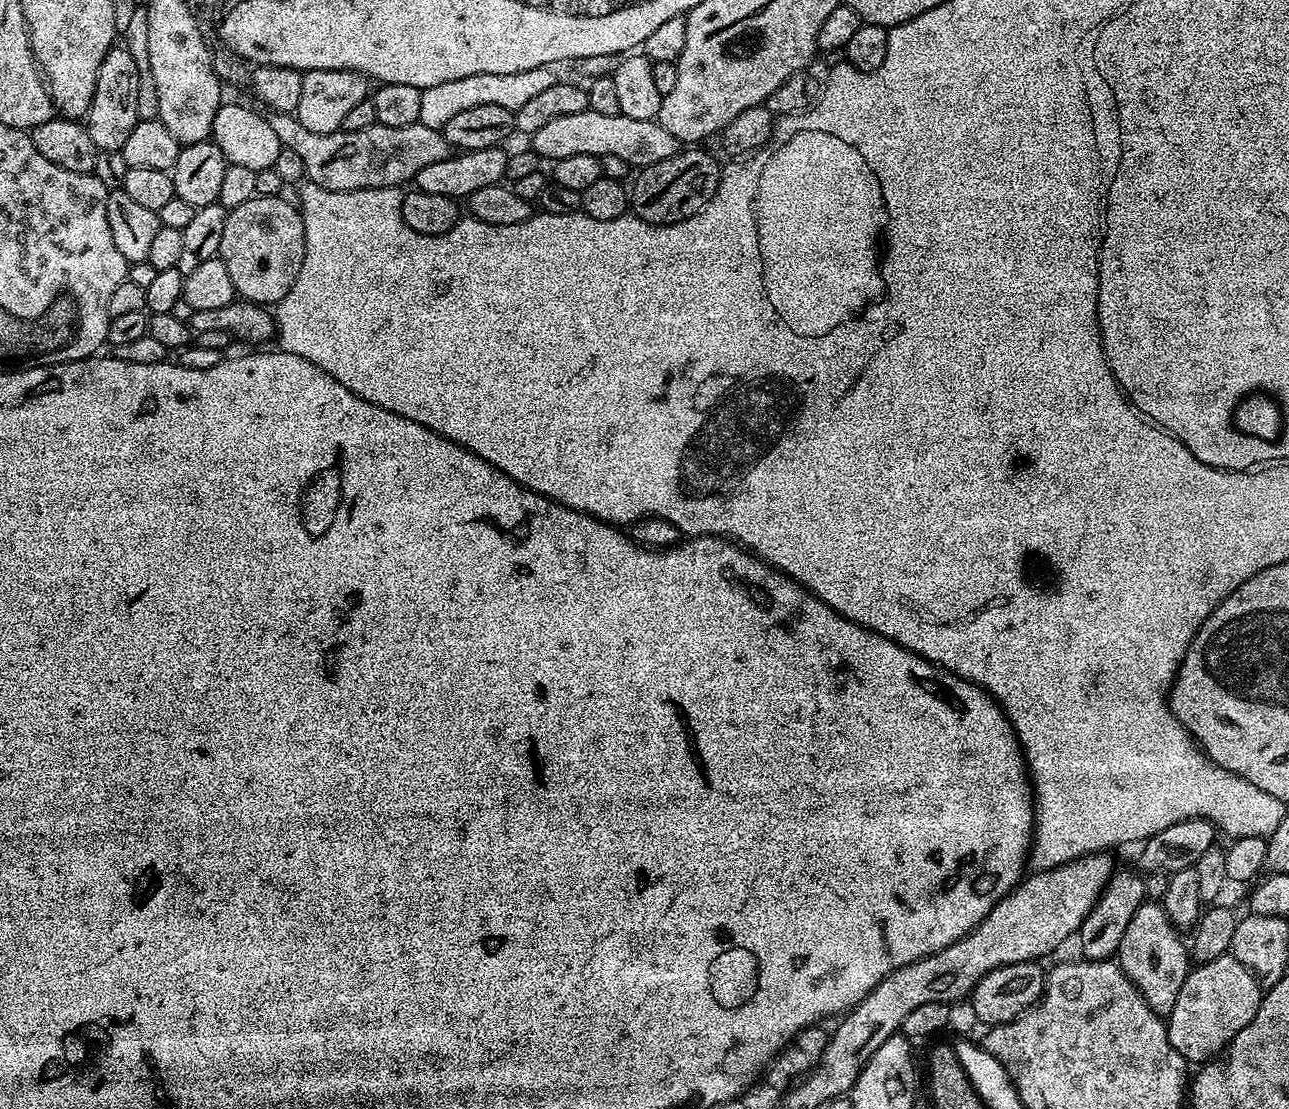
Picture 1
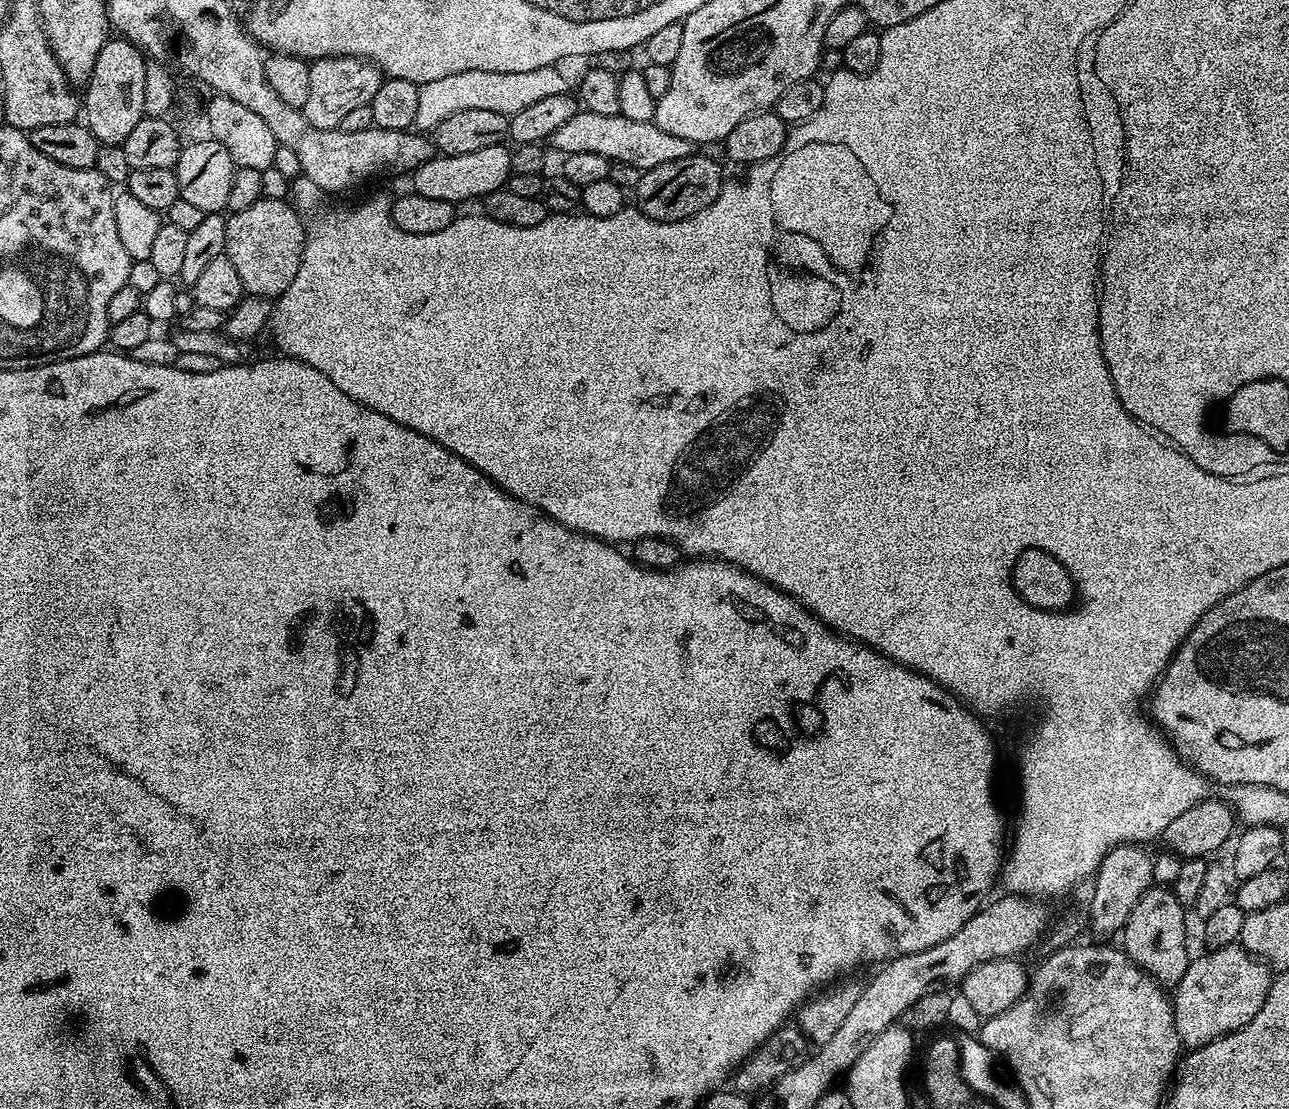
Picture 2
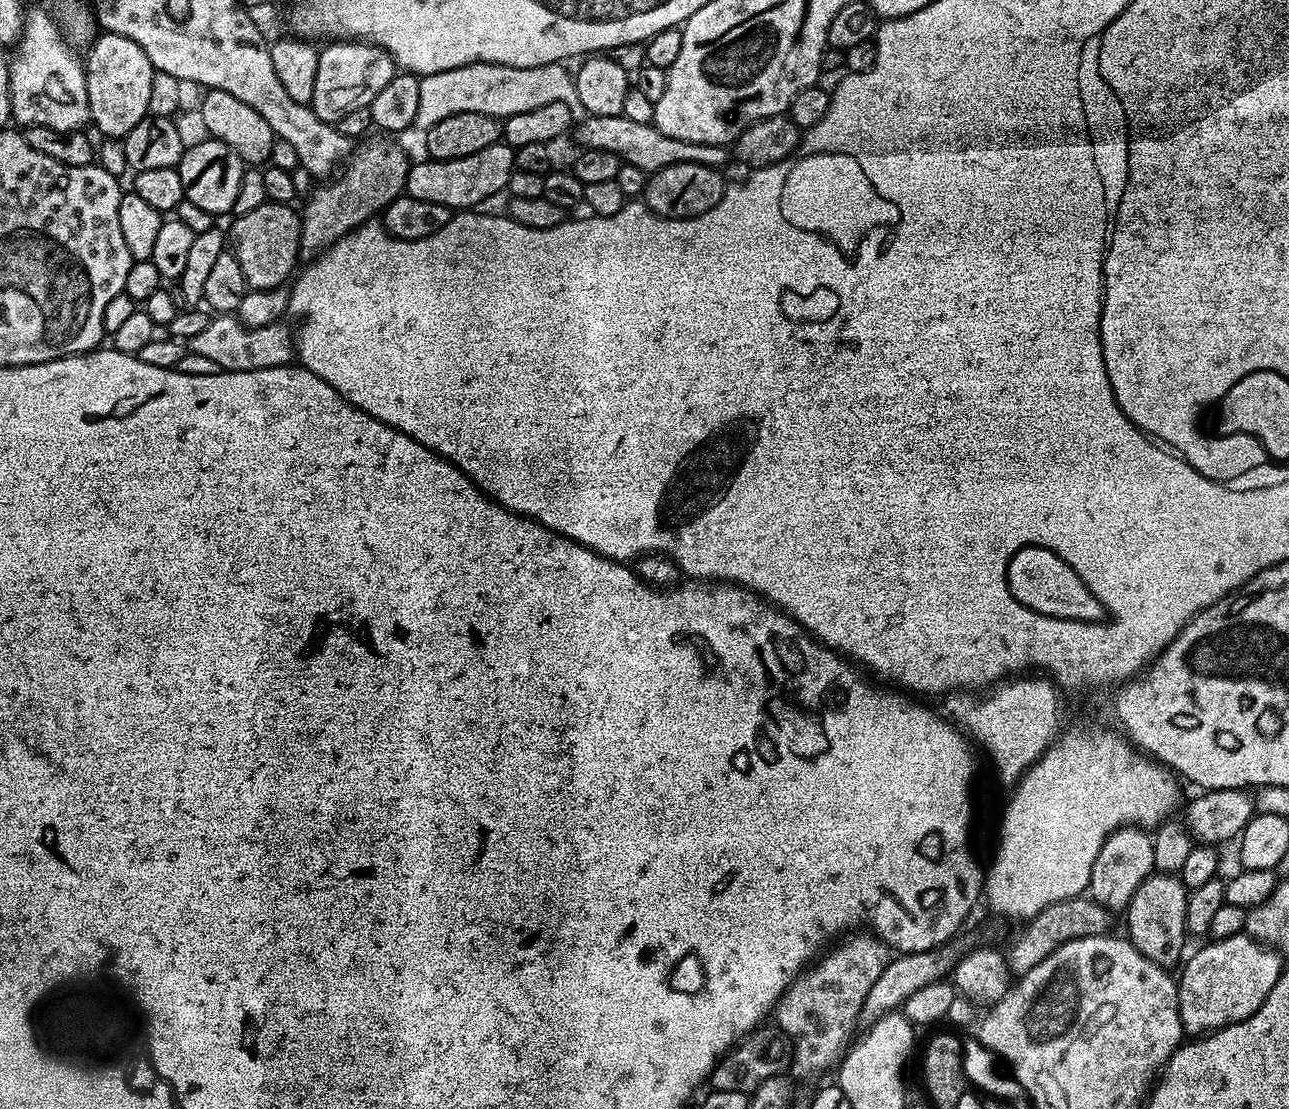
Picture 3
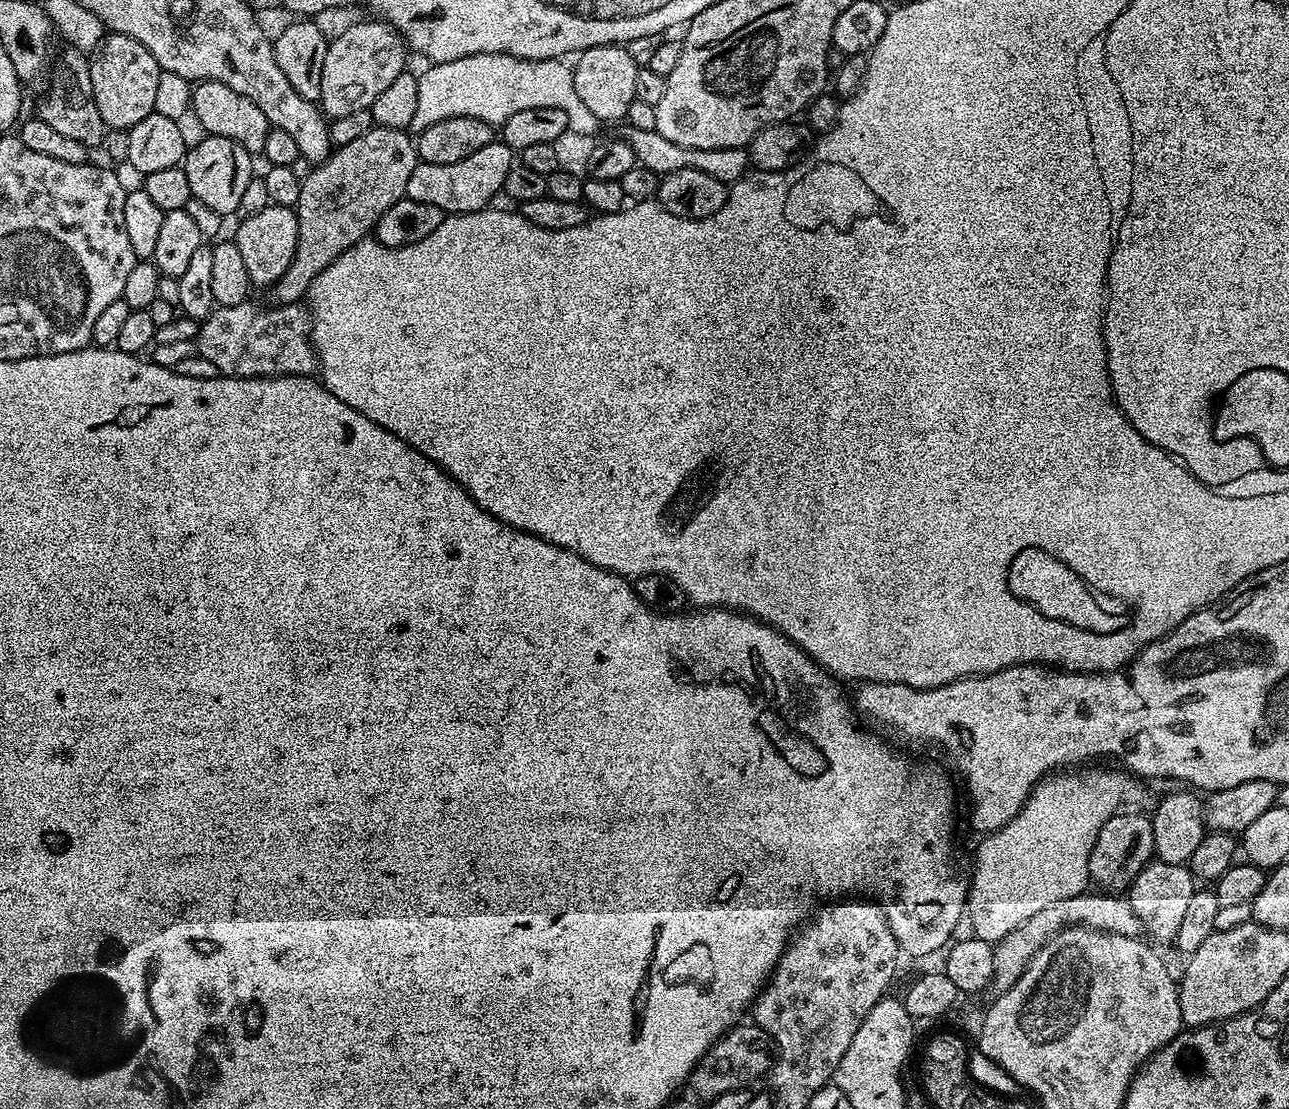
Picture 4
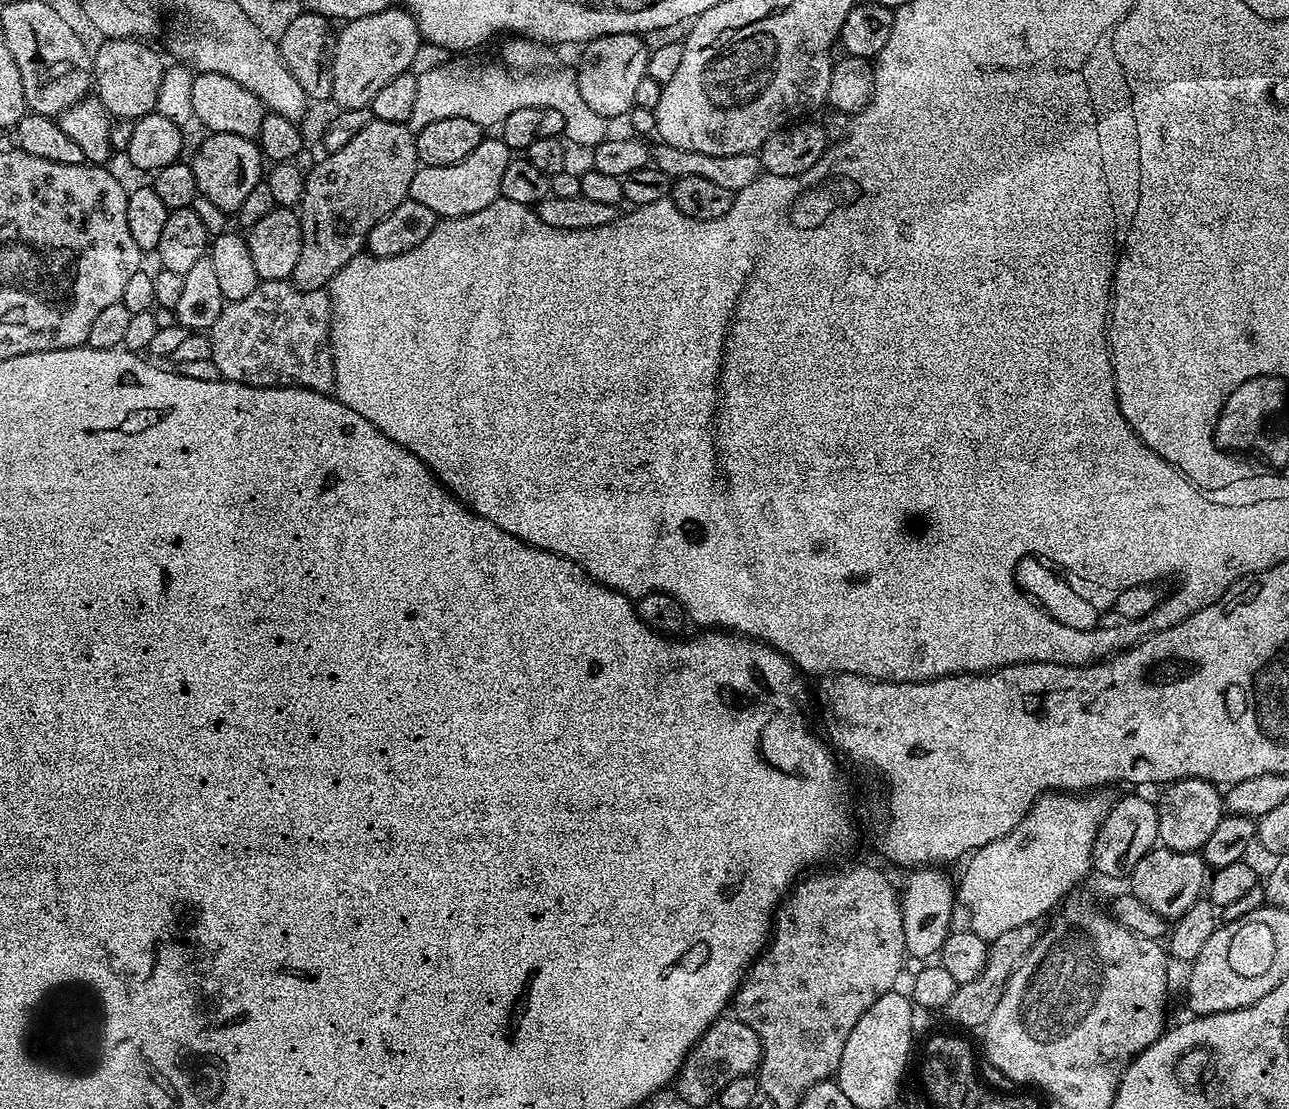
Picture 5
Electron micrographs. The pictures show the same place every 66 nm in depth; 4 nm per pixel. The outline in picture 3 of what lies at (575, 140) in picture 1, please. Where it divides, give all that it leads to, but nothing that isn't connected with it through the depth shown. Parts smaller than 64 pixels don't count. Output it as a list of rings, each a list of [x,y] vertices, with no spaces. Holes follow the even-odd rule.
[[[623,114],[618,116],[585,115],[579,121],[574,136],[581,140],[584,148],[610,150],[610,154],[618,154],[621,161],[627,162],[630,166],[636,166],[647,174],[662,170],[666,166],[674,166],[678,162],[698,162],[702,166],[723,169],[728,156],[730,160],[727,147],[718,144],[682,142],[682,138],[670,138],[670,134],[662,134],[662,130],[658,130],[655,123],[630,122],[630,118],[626,118]]]

